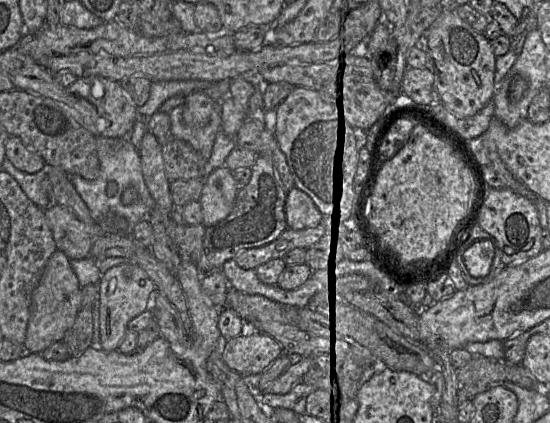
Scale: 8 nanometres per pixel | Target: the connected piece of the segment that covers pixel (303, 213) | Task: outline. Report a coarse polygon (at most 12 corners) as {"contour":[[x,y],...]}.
{"contour":[[295,186],[286,192],[290,228],[320,227],[320,211]]}

